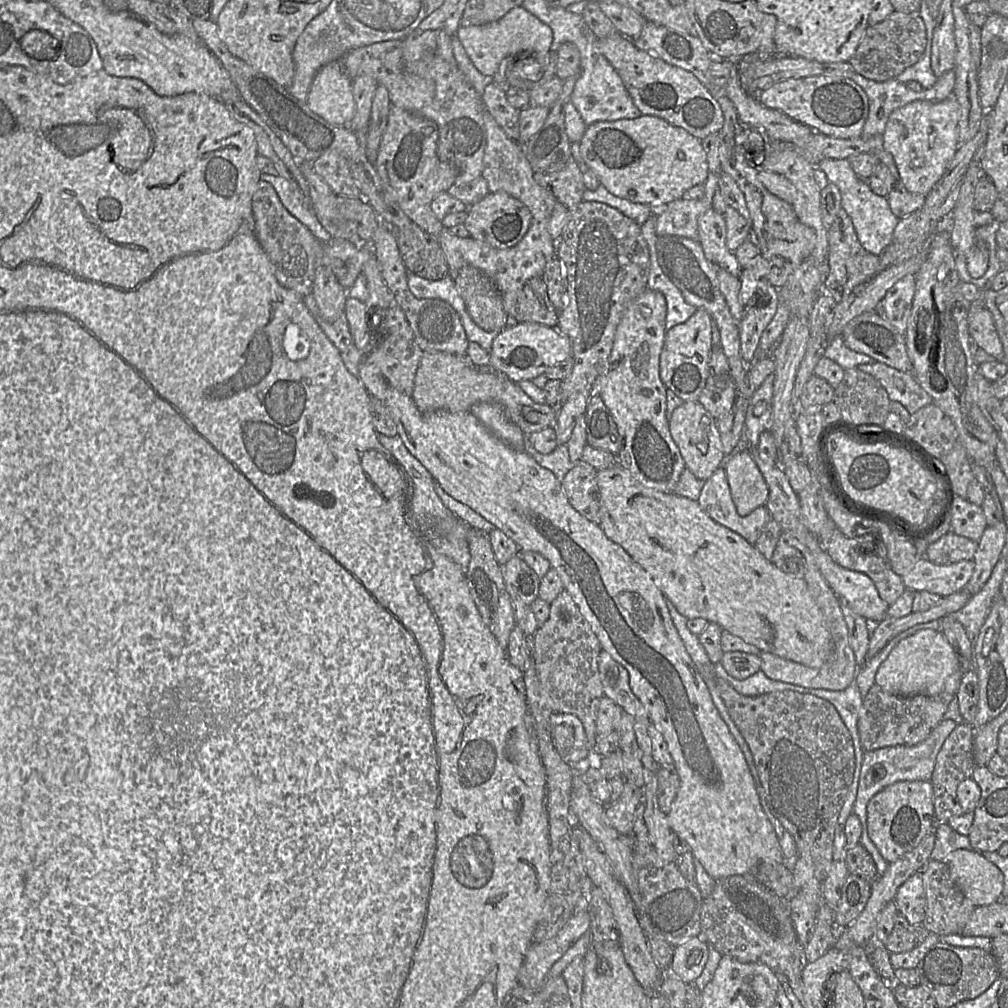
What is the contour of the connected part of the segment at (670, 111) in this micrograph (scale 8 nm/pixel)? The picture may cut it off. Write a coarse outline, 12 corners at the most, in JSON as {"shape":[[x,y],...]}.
{"shape":[[619,32],[596,39],[642,115],[701,141],[721,107],[694,74]]}

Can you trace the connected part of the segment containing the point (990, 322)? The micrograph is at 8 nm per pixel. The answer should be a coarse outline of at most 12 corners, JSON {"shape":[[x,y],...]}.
{"shape":[[971,307],[974,343],[998,361],[1004,351],[992,313]]}

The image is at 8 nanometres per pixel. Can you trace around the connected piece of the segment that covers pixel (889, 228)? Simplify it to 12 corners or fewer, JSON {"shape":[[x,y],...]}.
{"shape":[[850,160],[818,166],[841,193],[859,242],[879,256],[900,221]]}

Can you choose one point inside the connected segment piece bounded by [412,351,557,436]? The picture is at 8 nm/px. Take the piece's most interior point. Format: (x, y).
(443, 381)

